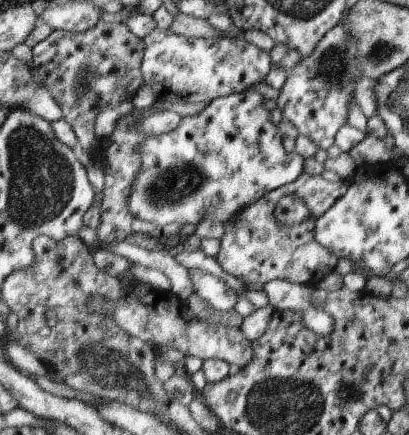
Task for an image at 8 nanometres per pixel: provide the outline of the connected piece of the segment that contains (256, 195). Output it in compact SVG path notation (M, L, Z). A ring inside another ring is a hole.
M246 90L214 98L197 114L192 116L181 116L179 124L177 124L173 130L169 130L160 135L146 137L143 141L139 142L139 148L137 148L137 156L139 156L139 172L135 174L135 180L133 180L133 184L131 184L131 192L129 192L127 198L127 210L131 216L139 218L139 220L153 222L162 227L171 222L182 225L197 225L199 222L203 221L204 218L210 218L225 226L239 214L239 211L242 208L249 206L249 204L253 204L253 202L257 202L263 194L267 194L267 192L275 190L277 187L293 182L301 173L303 173L304 158L301 158L299 154L295 154L295 151L287 152L281 144L281 139L277 125L273 126L271 120L269 120L269 111L267 111L265 104L263 104L263 97L261 94L253 92L253 90Z

